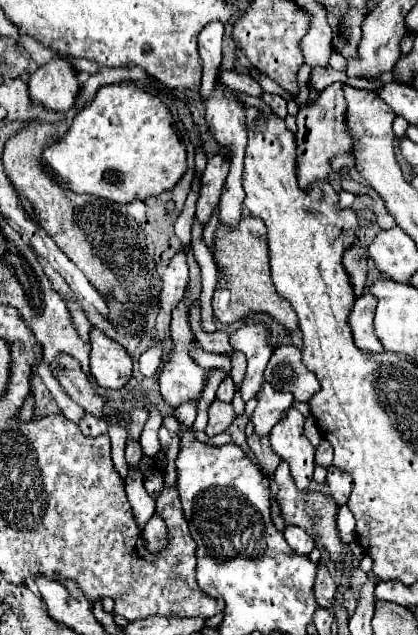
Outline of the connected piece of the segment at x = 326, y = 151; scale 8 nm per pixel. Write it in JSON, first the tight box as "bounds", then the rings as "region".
{"bounds":[296,82,352,190],"region":[[[334,82],[320,94],[320,98],[314,104],[302,106],[296,116],[296,172],[298,186],[302,190],[308,190],[312,182],[328,180],[332,172],[332,158],[348,154],[352,150],[352,136],[346,126],[346,98],[342,88],[342,82]]]}

